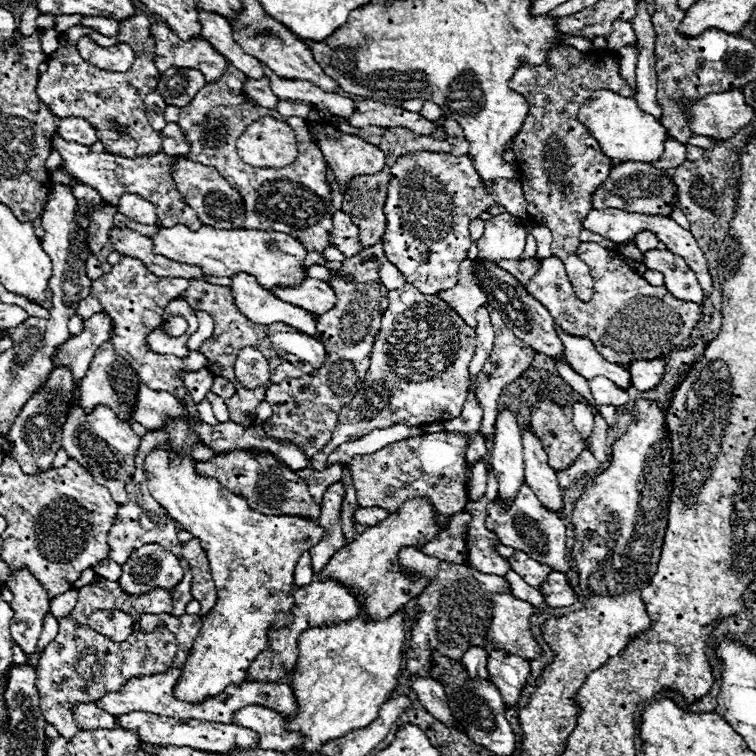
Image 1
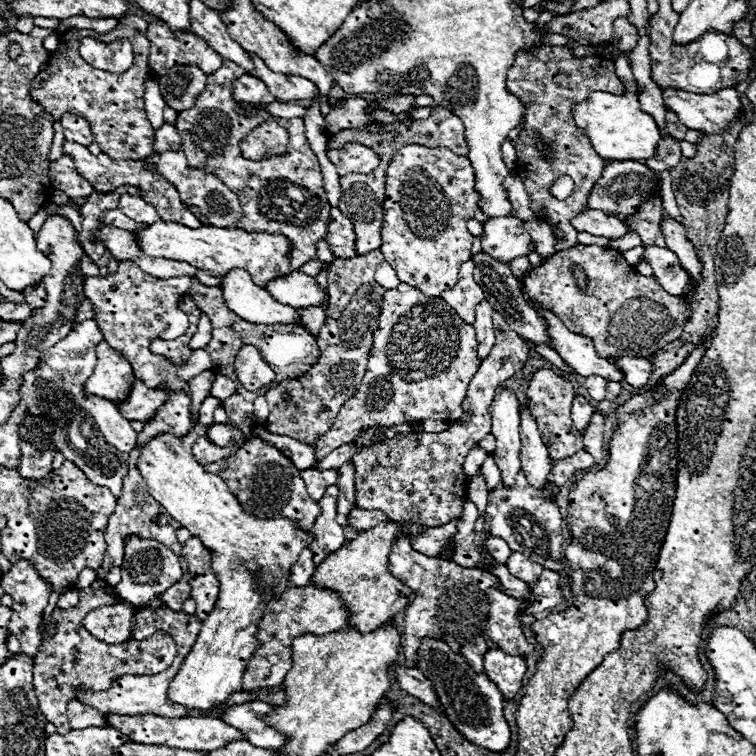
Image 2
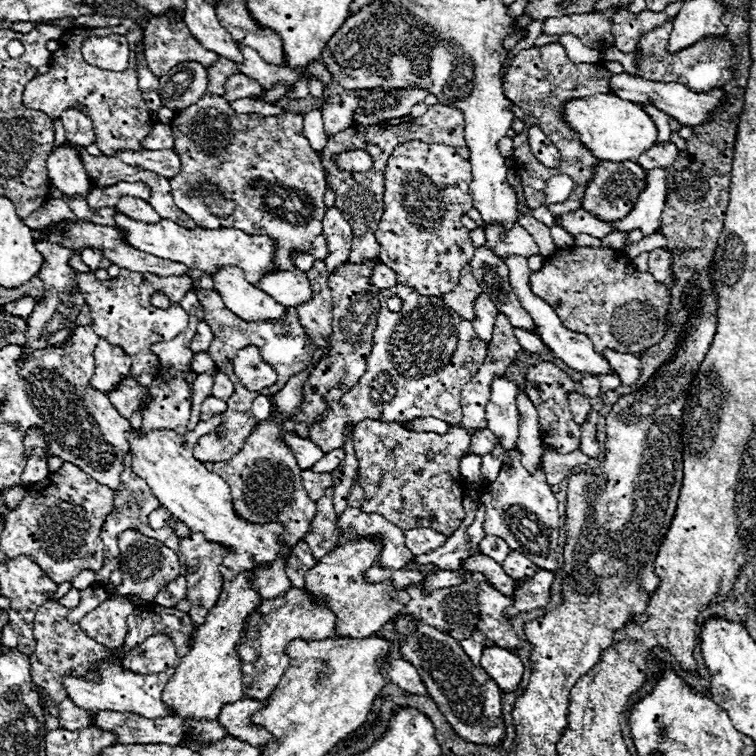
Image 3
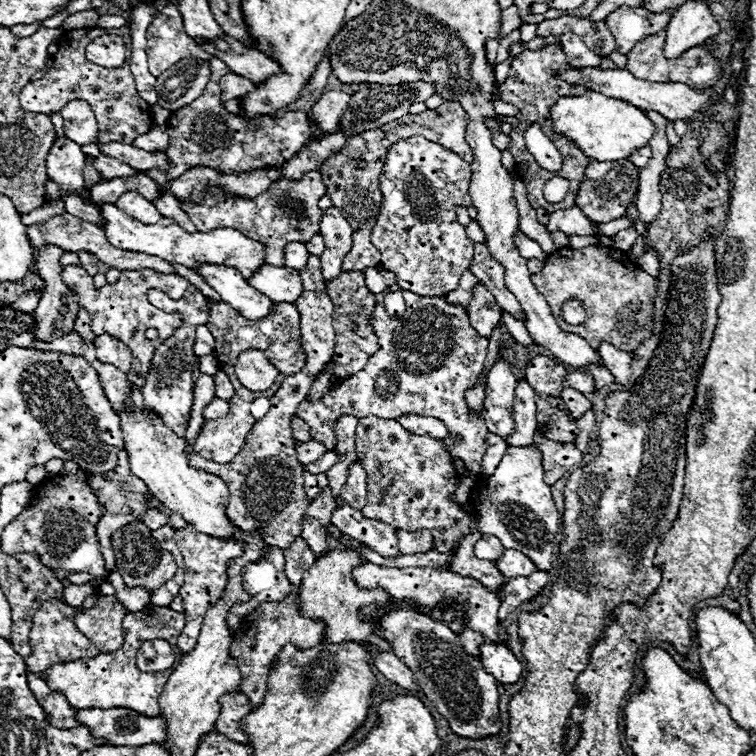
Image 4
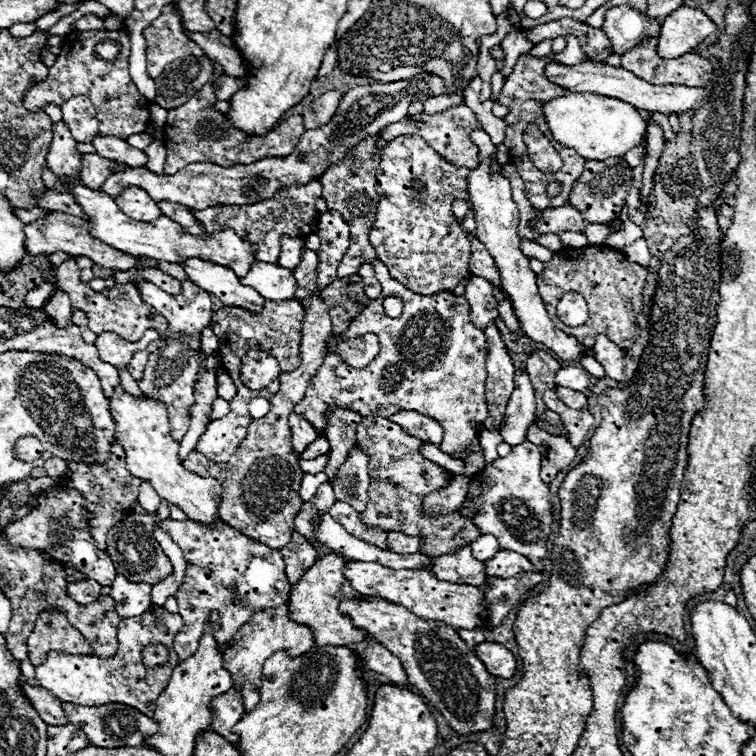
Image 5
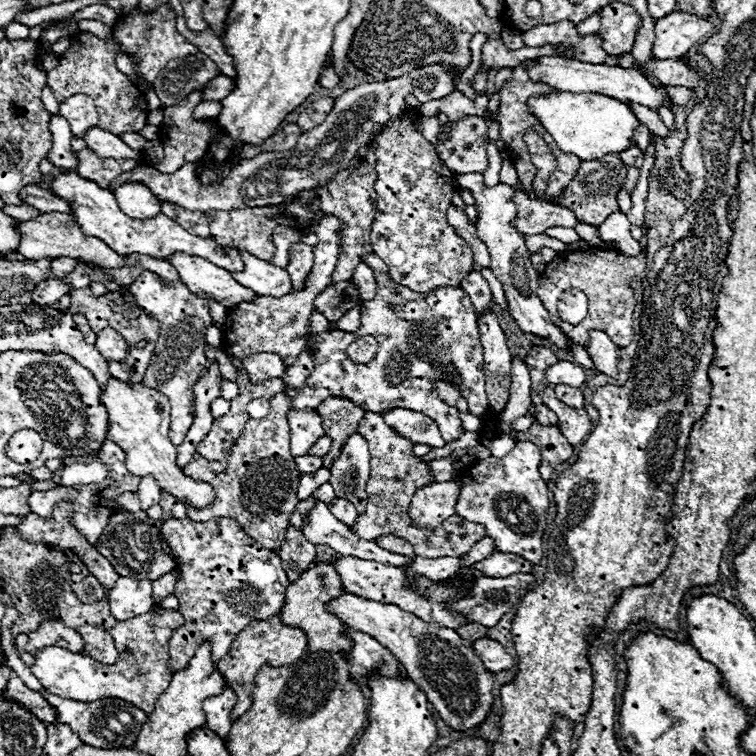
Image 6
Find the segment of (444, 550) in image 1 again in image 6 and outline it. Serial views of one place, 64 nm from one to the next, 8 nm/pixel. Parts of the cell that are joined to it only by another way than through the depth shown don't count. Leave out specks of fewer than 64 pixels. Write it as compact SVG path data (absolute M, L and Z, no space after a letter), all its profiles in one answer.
M392 534L378 536L378 538L376 538L376 544L380 544L384 550L390 550L390 552L400 552L400 554L414 556L414 546L408 544L408 540L398 538L398 536L392 536Z

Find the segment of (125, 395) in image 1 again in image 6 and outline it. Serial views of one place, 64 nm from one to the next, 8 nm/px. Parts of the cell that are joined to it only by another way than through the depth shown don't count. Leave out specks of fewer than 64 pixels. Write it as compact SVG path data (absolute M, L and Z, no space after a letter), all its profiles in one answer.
M112 328L108 330L102 330L98 332L98 338L96 338L96 348L100 350L100 354L106 358L106 360L114 360L114 362L124 362L126 356L128 356L128 344L126 340Z

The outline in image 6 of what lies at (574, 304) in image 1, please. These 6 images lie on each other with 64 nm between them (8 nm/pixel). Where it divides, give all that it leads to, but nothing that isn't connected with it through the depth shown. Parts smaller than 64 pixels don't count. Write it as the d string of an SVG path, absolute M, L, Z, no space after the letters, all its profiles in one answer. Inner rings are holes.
M598 247L578 250L578 252L562 250L540 272L538 296L544 304L544 308L550 312L552 322L566 336L570 336L576 344L586 346L590 342L590 330L602 330L614 340L616 346L624 348L634 338L634 330L632 330L632 316L634 316L634 308L636 308L634 280L644 278L644 276L646 276L646 258L644 256L628 258L618 250L605 251ZM570 288L582 290L588 296L588 306L590 306L588 316L576 326L566 324L562 318L556 318L556 302L558 302L560 294Z

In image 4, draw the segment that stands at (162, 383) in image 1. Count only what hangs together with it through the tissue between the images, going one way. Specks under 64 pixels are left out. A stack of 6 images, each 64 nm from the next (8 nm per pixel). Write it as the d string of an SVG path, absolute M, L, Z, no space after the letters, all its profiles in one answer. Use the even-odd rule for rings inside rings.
M66 266L64 268L64 282L76 292L80 306L84 306L90 314L92 320L92 332L96 336L100 334L110 334L116 340L124 340L124 344L128 344L128 348L132 348L132 368L128 372L128 378L142 388L142 384L146 382L148 370L150 370L150 362L152 362L152 352L158 344L162 344L164 339L168 339L174 333L174 330L182 324L182 316L178 312L160 312L158 308L154 308L148 302L148 290L150 288L160 288L162 292L166 292L172 298L180 298L184 296L186 288L188 288L188 280L178 276L178 274L158 274L148 270L146 278L142 276L142 272L122 272L122 276L118 278L116 284L106 284L102 288L94 286L94 278L88 276L88 272L84 268L78 266ZM148 328L156 328L158 330L158 338L156 340L148 340L144 336L144 332Z

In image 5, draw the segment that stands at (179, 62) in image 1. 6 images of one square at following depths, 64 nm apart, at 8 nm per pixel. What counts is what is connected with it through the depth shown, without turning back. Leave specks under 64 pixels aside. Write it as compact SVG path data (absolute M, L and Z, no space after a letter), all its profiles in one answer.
M166 6L162 14L144 30L148 76L158 78L160 72L178 58L204 56L204 52L188 40L182 32L180 12L174 6Z

